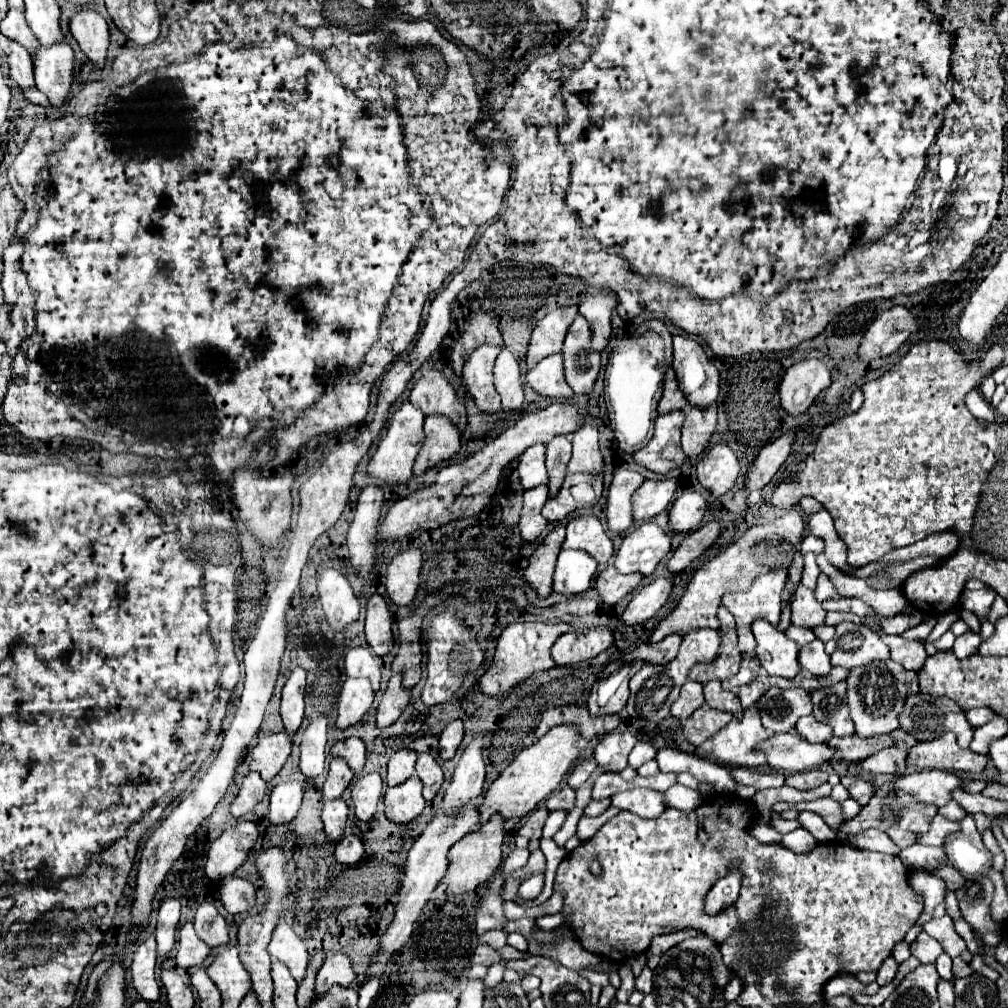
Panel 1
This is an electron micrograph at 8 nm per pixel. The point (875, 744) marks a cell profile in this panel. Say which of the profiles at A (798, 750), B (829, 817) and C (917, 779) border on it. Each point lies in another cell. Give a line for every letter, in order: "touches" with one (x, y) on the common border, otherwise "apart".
A: touches (832, 748)
B: apart
C: apart

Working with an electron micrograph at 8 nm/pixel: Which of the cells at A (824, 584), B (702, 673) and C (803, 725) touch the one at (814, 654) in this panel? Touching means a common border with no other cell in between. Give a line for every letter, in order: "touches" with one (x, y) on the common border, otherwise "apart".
A: apart
B: apart
C: apart

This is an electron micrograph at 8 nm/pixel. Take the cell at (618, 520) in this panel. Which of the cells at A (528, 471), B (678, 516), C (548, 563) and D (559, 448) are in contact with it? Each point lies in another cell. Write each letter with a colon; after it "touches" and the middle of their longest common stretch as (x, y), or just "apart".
A: apart
B: apart
C: apart
D: apart

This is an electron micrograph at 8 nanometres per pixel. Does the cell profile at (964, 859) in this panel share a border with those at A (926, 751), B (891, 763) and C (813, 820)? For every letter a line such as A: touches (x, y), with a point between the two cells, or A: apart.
A: apart
B: apart
C: apart

